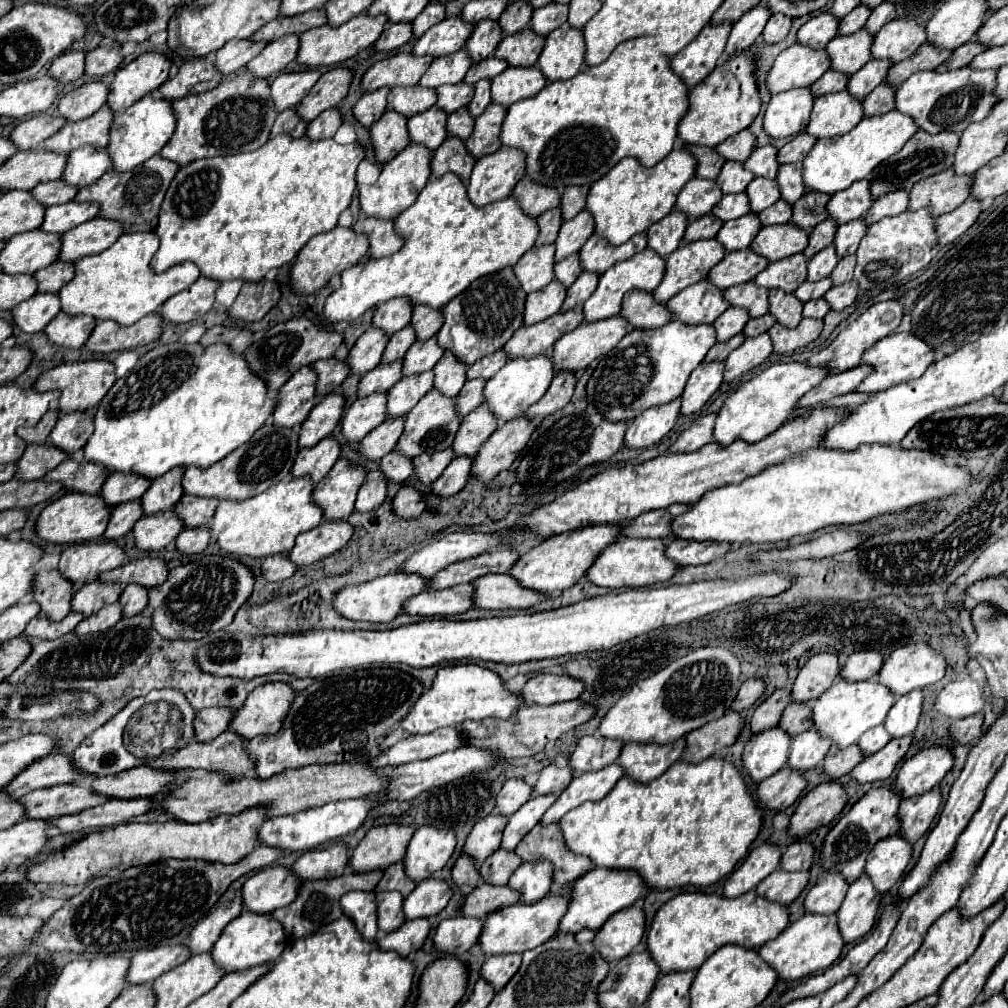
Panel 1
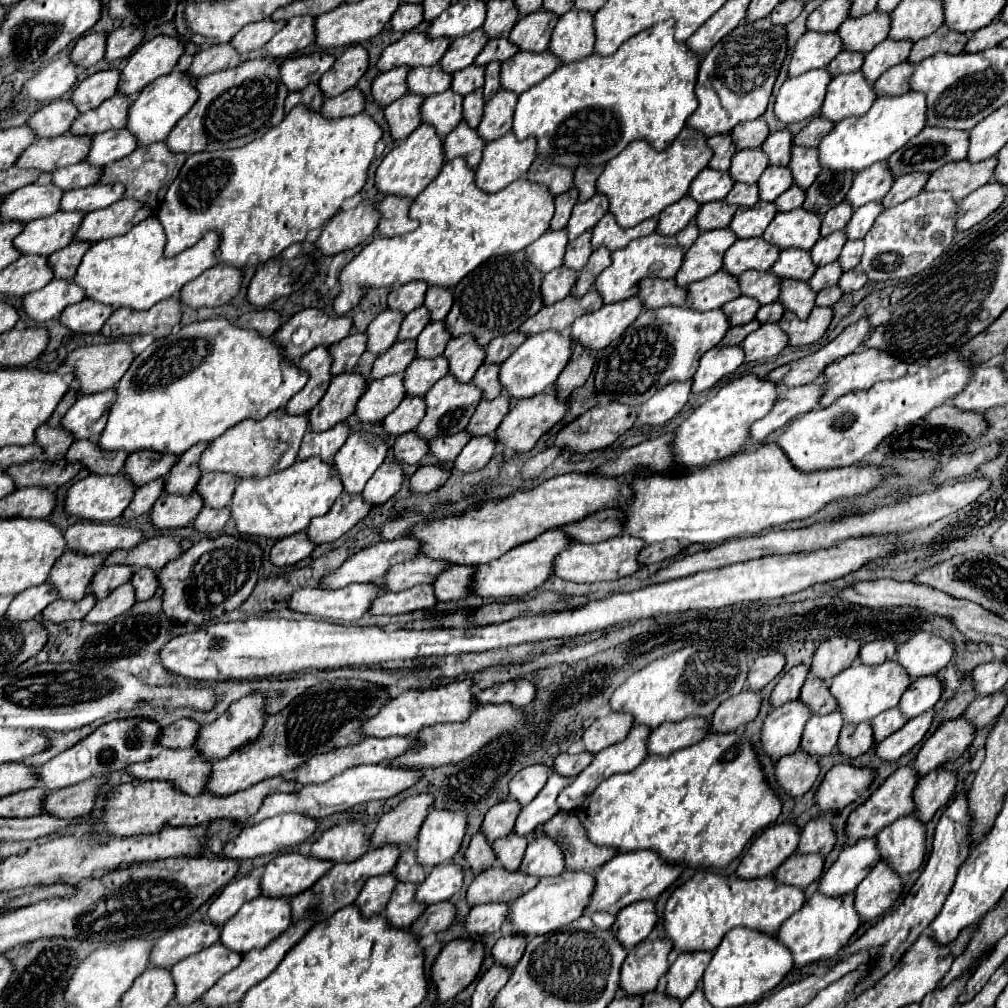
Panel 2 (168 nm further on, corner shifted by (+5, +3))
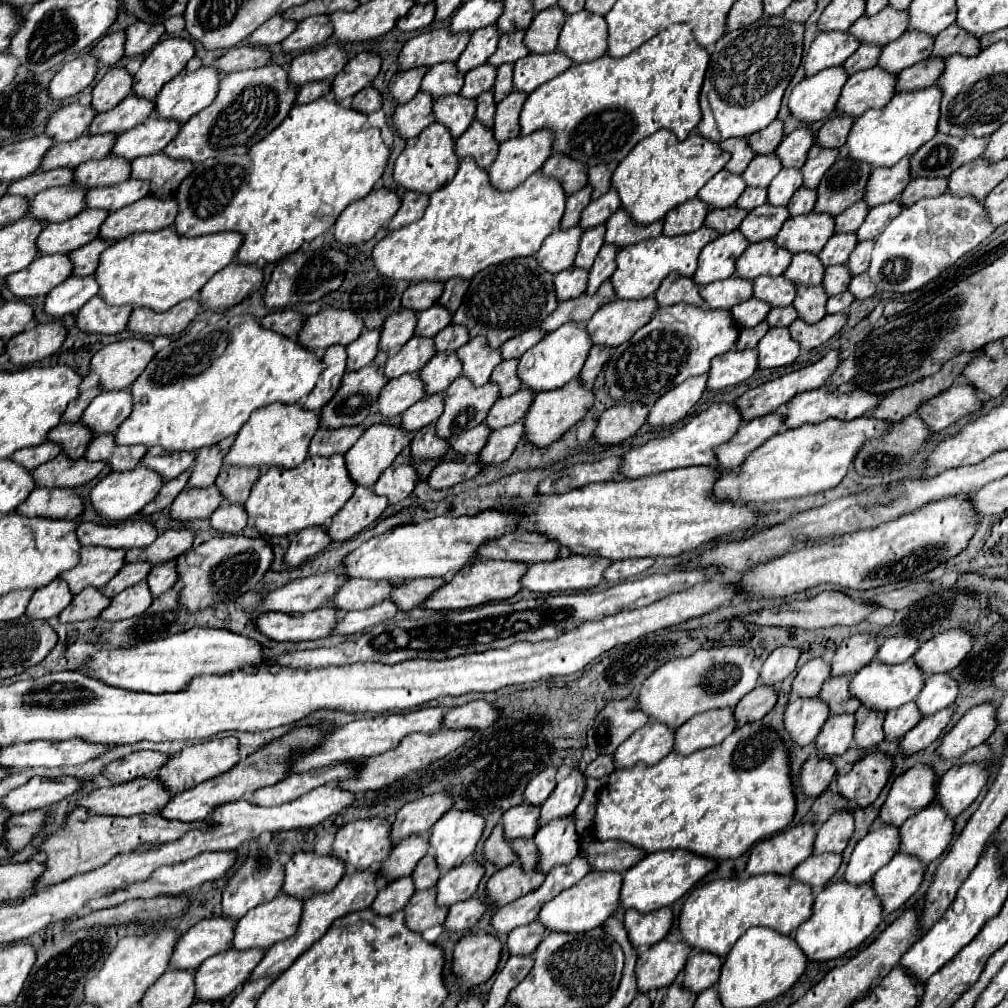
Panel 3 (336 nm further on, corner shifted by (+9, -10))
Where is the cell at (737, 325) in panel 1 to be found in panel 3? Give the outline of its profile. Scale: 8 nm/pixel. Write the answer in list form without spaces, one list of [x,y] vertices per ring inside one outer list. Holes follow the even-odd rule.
[[[752,297],[752,299],[744,301],[742,305],[732,307],[732,315],[740,327],[754,327],[766,319],[770,309],[772,309],[772,305],[768,305],[766,301]]]

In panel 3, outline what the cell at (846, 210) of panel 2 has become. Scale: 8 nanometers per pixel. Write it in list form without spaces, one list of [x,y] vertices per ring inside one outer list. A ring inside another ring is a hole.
[[[864,201],[852,205],[848,211],[840,213],[836,217],[836,233],[848,233],[848,231],[856,231],[860,229],[860,225],[864,223],[864,217],[868,215],[870,207],[864,205]]]

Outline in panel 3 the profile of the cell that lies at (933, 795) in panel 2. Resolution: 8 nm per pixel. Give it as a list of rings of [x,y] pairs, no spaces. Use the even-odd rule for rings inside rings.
[[[986,763],[954,765],[940,777],[936,789],[940,797],[936,797],[936,801],[944,805],[950,817],[956,817],[980,795],[986,783],[988,783]]]

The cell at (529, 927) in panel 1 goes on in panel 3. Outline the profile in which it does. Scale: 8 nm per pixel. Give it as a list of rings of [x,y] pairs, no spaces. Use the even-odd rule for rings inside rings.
[[[588,873],[576,885],[562,891],[552,901],[548,901],[540,909],[538,921],[548,929],[564,931],[564,933],[590,931],[602,925],[620,907],[620,885],[622,885],[622,873]]]

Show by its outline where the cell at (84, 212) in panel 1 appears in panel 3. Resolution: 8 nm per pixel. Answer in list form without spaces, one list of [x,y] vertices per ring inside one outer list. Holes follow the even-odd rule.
[[[128,179],[122,181],[120,185],[110,185],[110,187],[100,187],[100,189],[90,189],[86,195],[86,203],[90,209],[108,209],[108,211],[118,211],[142,197],[148,195],[148,181],[144,179]]]

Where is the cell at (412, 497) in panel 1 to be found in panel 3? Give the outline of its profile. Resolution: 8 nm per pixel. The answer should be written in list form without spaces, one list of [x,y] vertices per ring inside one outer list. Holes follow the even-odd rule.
[[[450,459],[450,461],[440,461],[428,483],[430,487],[434,489],[450,489],[452,485],[456,483],[462,483],[462,481],[468,481],[472,477],[476,477],[480,471],[482,471],[484,465],[480,465],[480,461],[472,461],[472,463],[466,463],[464,459]]]

